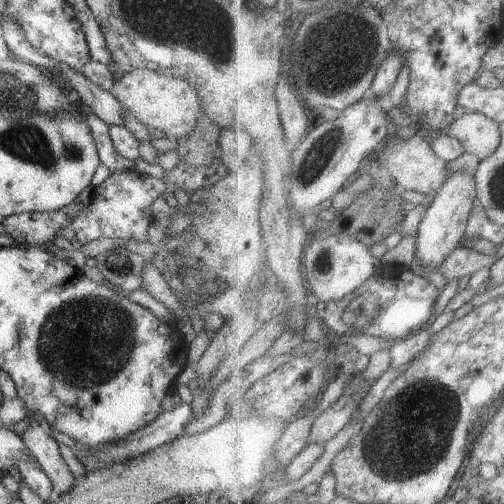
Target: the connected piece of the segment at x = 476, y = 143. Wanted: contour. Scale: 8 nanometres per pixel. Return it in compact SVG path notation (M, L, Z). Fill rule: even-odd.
M469 111L447 131L481 161L493 156L503 142L502 124L479 111Z

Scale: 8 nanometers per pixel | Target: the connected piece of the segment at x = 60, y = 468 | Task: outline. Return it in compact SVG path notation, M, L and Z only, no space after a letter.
M28 409L27 417L31 424L21 438L36 462L40 464L40 468L51 479L53 488L58 490L58 495L64 495L72 489L76 478L59 452L59 445L52 435L53 429L46 418L34 410Z

